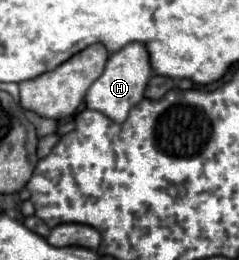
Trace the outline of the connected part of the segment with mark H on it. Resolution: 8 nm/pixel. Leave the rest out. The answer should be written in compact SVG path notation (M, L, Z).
M141 42L127 44L125 48L121 48L119 52L109 56L103 74L91 84L85 104L87 104L87 108L109 116L113 122L121 122L129 116L129 110L143 100L143 92L145 92L145 86L147 86L151 74L153 74L153 70L149 64L149 52L147 52L145 44L141 44Z

